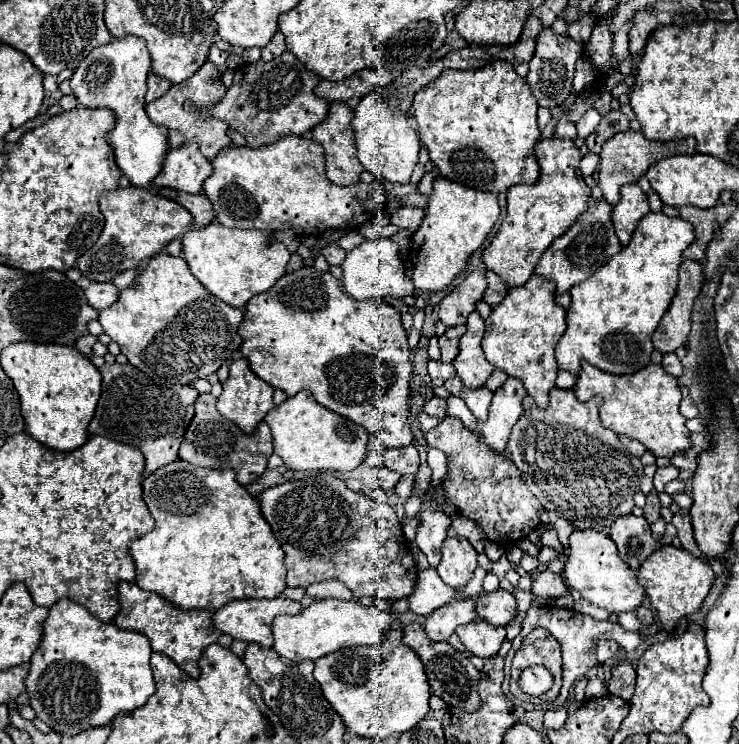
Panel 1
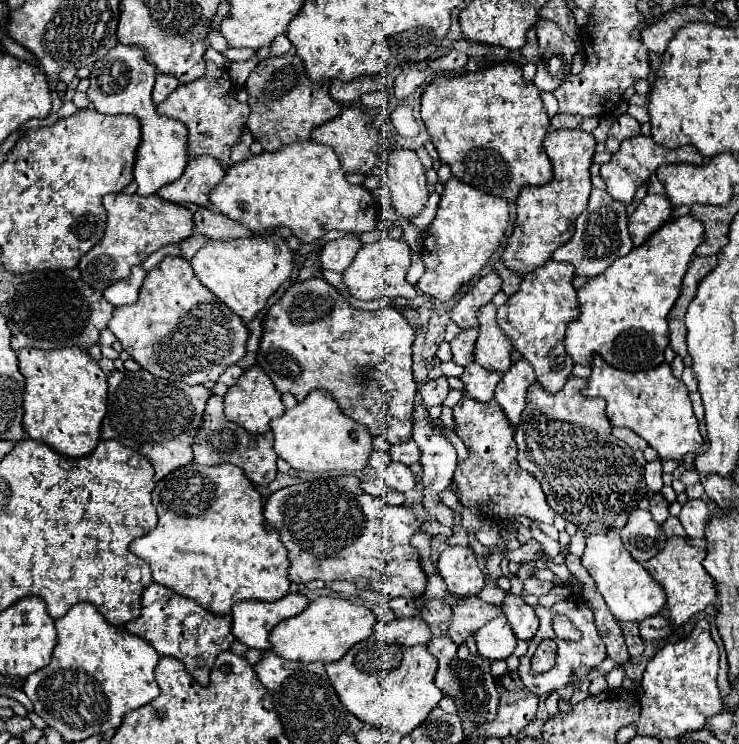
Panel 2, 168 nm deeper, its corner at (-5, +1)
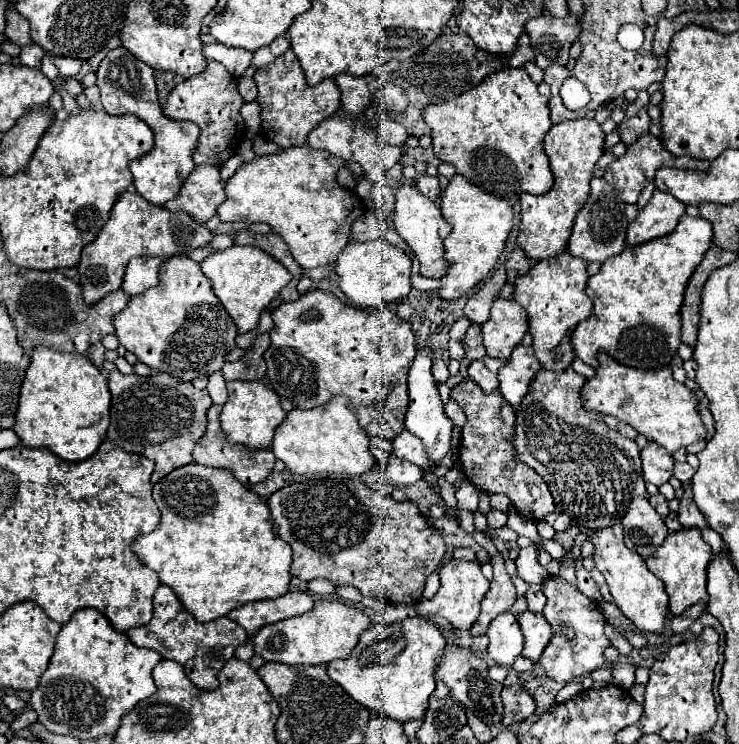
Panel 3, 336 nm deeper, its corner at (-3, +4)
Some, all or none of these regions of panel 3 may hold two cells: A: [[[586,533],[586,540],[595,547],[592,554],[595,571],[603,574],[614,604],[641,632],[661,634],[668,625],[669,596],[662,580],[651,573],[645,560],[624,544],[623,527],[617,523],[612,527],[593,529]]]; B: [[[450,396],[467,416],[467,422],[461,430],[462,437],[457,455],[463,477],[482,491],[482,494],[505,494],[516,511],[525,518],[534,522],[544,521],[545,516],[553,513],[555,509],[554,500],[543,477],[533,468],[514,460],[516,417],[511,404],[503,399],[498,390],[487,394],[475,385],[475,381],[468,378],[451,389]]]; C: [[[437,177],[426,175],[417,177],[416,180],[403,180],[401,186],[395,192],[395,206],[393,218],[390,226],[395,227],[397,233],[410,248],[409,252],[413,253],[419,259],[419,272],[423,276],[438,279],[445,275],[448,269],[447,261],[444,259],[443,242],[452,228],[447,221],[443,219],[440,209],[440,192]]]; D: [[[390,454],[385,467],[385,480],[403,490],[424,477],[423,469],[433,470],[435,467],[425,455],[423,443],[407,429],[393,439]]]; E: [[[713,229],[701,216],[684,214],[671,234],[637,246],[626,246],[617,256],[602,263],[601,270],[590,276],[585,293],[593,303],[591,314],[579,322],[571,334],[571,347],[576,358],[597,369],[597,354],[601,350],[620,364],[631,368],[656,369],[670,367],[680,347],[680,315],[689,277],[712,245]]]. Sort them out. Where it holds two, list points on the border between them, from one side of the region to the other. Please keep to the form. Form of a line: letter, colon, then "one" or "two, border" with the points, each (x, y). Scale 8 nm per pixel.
A: one
B: one
C: two, border (416, 180), (415, 186), (432, 201), (438, 203)
D: two, border (391, 455), (411, 461), (422, 469)
E: one

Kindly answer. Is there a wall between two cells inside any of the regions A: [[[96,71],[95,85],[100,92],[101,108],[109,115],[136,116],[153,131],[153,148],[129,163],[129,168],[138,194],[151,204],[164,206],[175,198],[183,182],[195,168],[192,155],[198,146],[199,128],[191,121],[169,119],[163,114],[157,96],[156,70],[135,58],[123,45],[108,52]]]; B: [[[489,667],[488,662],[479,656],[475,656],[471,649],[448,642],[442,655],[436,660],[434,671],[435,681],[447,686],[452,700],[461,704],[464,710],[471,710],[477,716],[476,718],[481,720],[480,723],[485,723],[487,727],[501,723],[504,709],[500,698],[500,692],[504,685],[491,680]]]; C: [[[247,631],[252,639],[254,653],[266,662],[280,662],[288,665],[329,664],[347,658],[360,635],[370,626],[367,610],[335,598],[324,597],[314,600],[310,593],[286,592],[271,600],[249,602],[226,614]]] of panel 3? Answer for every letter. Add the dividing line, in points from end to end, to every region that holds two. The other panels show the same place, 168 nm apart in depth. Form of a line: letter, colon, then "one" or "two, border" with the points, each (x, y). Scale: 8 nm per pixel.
A: one
B: one
C: two, border (315, 600), (313, 605), (303, 613), (265, 625), (252, 639)

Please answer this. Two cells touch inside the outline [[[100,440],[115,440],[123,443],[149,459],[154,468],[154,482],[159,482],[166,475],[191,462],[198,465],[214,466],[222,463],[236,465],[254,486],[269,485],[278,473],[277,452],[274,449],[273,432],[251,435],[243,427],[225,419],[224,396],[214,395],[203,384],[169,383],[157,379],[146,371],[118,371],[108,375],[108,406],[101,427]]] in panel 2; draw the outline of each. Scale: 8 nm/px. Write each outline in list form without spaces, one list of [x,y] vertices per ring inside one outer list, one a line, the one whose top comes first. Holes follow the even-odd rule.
[[[142,368],[135,372],[115,370],[108,375],[108,406],[102,422],[100,440],[119,441],[144,455],[154,468],[154,482],[159,482],[179,467],[193,462],[192,446],[210,397],[212,392],[203,384],[192,386],[182,382],[169,383],[157,379]]]
[[[212,394],[212,397],[207,400],[192,451],[194,453],[193,462],[198,465],[214,466],[222,463],[236,465],[243,470],[254,486],[269,485],[278,473],[278,456],[274,449],[273,432],[270,430],[262,435],[251,435],[243,427],[237,426],[237,423],[225,419],[224,396]]]

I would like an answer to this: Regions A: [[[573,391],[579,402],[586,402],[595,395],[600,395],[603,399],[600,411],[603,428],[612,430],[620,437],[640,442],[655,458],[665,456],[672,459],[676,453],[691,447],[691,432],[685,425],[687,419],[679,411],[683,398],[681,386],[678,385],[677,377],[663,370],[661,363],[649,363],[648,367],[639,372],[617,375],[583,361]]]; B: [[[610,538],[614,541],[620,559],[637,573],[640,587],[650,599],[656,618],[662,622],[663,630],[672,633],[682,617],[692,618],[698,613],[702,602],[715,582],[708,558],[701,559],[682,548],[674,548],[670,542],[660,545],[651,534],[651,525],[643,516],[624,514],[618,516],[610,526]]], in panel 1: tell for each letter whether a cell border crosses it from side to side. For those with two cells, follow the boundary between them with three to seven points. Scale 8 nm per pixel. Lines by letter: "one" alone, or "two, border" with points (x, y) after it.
A: one
B: two, border (659, 544), (647, 558), (636, 572)

